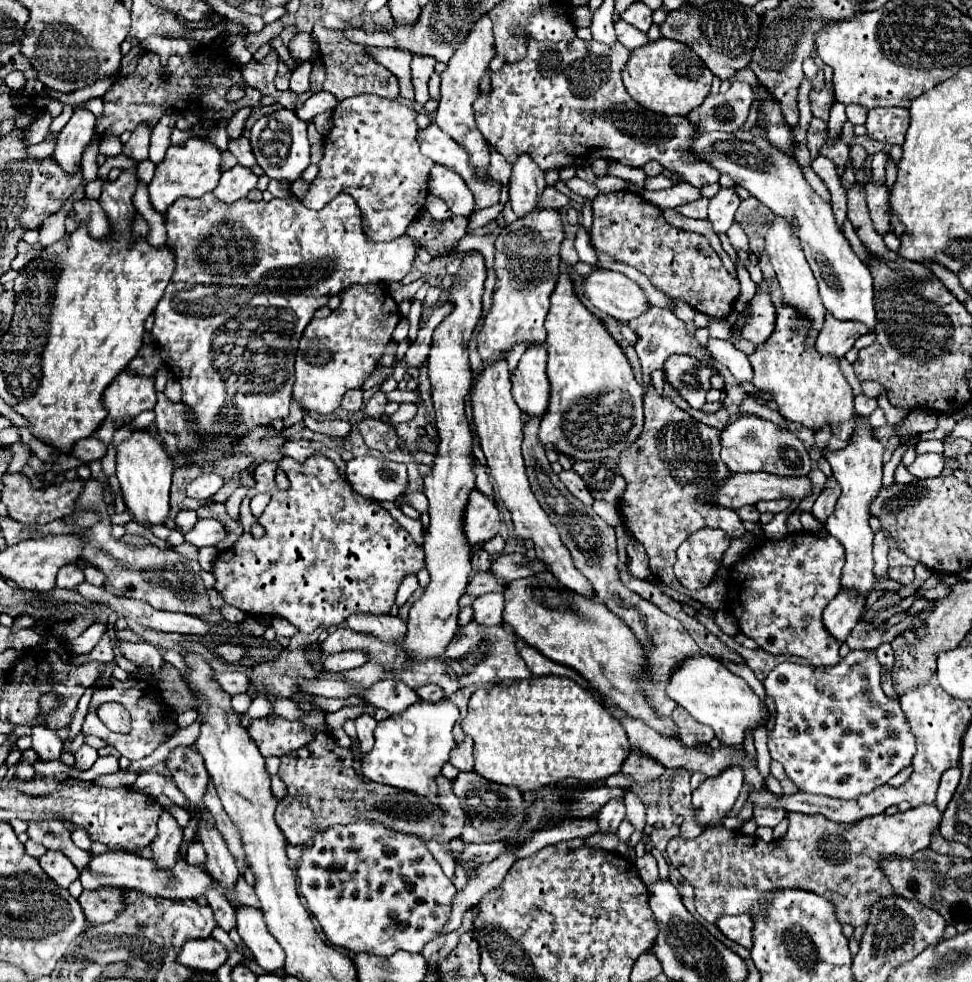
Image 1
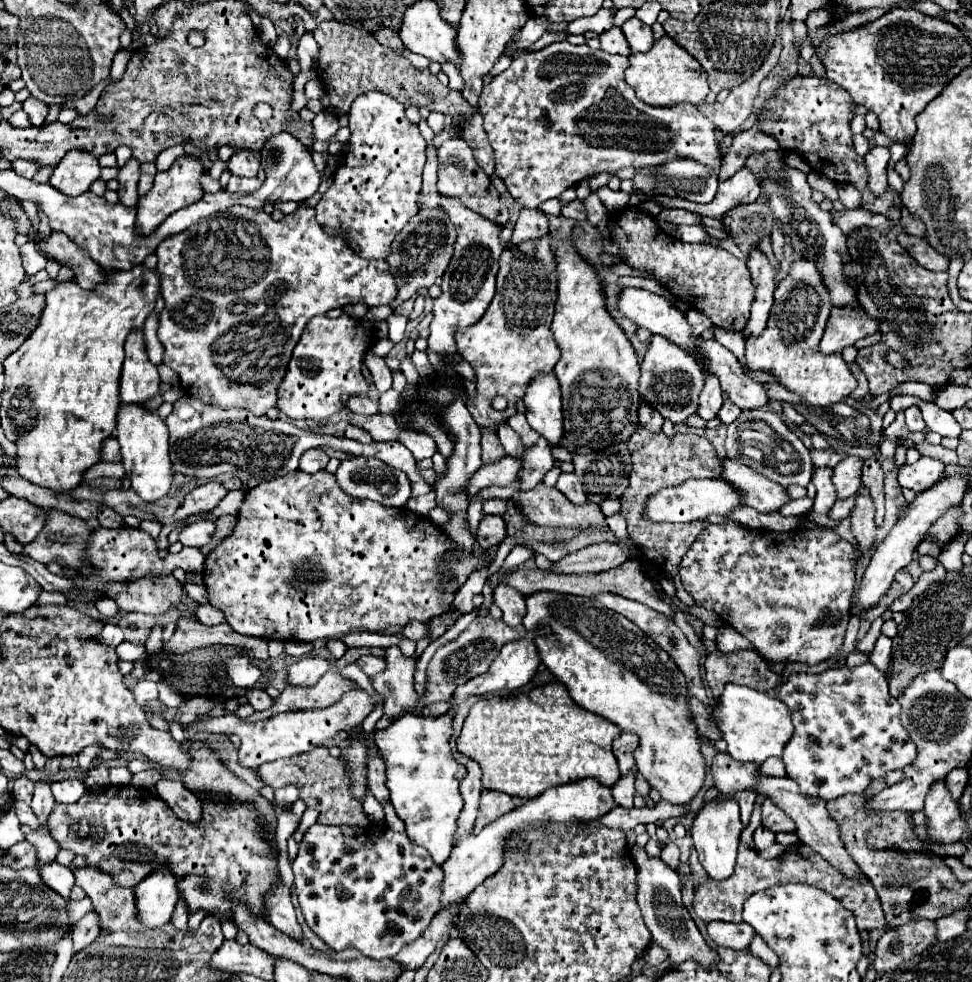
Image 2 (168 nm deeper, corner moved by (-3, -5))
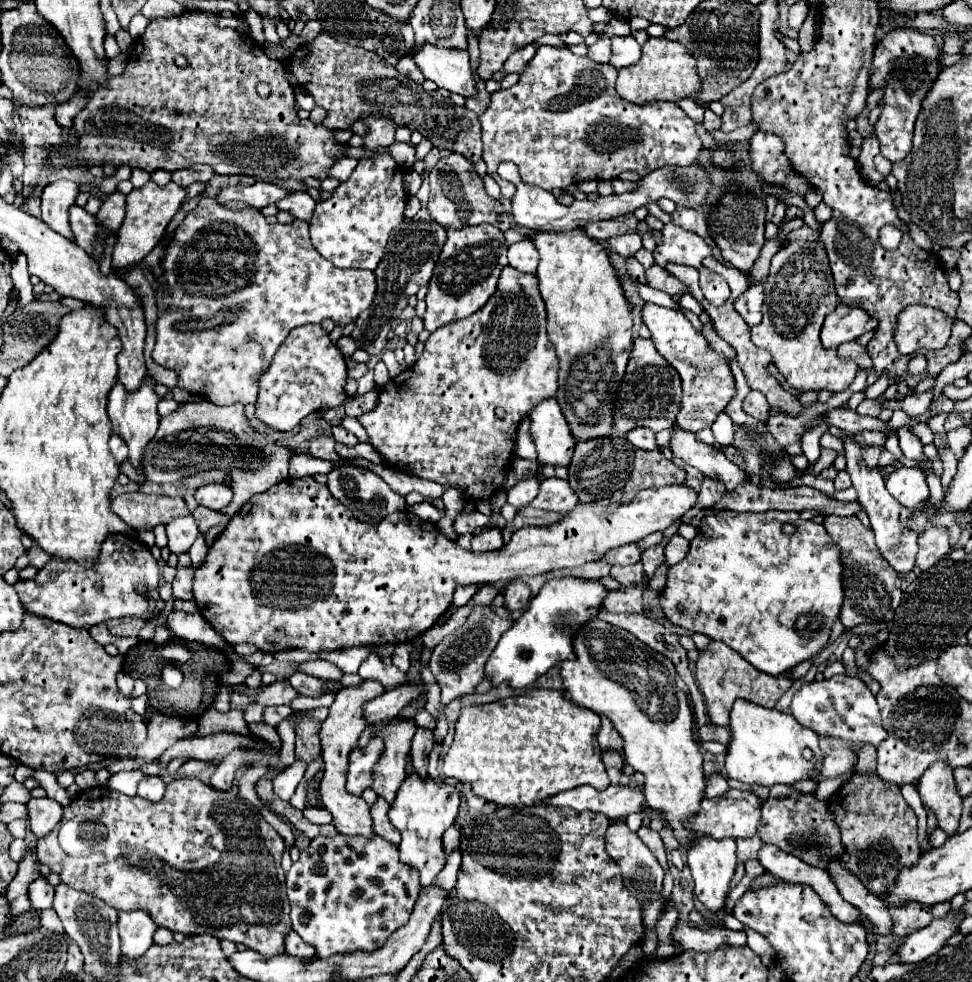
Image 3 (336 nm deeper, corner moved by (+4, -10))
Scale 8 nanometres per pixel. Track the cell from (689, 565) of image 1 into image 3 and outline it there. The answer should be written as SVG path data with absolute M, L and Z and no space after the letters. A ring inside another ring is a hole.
M722 512L702 518L698 536L690 542L686 558L668 568L660 604L672 624L720 640L740 652L740 656L760 672L778 676L788 668L814 658L828 644L832 624L838 620L844 602L842 572L840 548L828 538L822 524L802 520L796 512ZM786 522L796 528L794 534L782 532ZM678 604L682 604L682 612L678 610Z

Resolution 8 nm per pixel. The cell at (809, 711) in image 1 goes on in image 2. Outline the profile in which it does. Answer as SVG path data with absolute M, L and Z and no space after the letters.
M871 663L859 667L827 669L823 673L795 673L779 689L779 699L793 711L795 733L783 751L787 777L793 779L803 793L825 801L845 793L863 793L873 779L885 777L891 769L901 769L915 761L915 745L899 721L899 703L889 695L885 675Z

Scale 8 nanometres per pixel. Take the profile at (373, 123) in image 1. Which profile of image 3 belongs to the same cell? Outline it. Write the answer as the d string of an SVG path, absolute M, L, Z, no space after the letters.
M368 114L360 120L368 128L368 132L362 136L362 148L374 152L374 158L360 158L350 180L342 182L328 200L316 204L316 210L310 218L310 238L314 248L338 268L376 270L390 232L404 220L408 192L402 184L404 168L388 152L396 140L394 120L382 114Z

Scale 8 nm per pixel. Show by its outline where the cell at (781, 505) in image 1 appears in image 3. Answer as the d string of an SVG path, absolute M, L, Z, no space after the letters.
M676 426L670 448L686 464L698 468L706 478L710 478L714 482L722 482L726 486L726 492L732 492L734 488L748 482L746 472L736 462L728 460L714 446L708 446L708 444L696 440L692 432L682 430L680 426Z

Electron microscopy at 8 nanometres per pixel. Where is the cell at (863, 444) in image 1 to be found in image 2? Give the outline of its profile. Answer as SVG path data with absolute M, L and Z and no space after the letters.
M865 485L859 487L859 495L857 495L857 503L853 507L853 517L851 517L851 529L855 539L859 541L859 547L863 553L869 551L869 547L873 545L875 539L875 531L877 525L873 521L873 501L869 497L869 489Z

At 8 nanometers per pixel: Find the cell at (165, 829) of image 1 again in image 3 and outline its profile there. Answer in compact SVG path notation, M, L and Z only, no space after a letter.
M138 908L130 912L118 912L118 930L122 954L128 958L140 958L140 954L144 954L150 948L158 924L152 920L148 910Z

